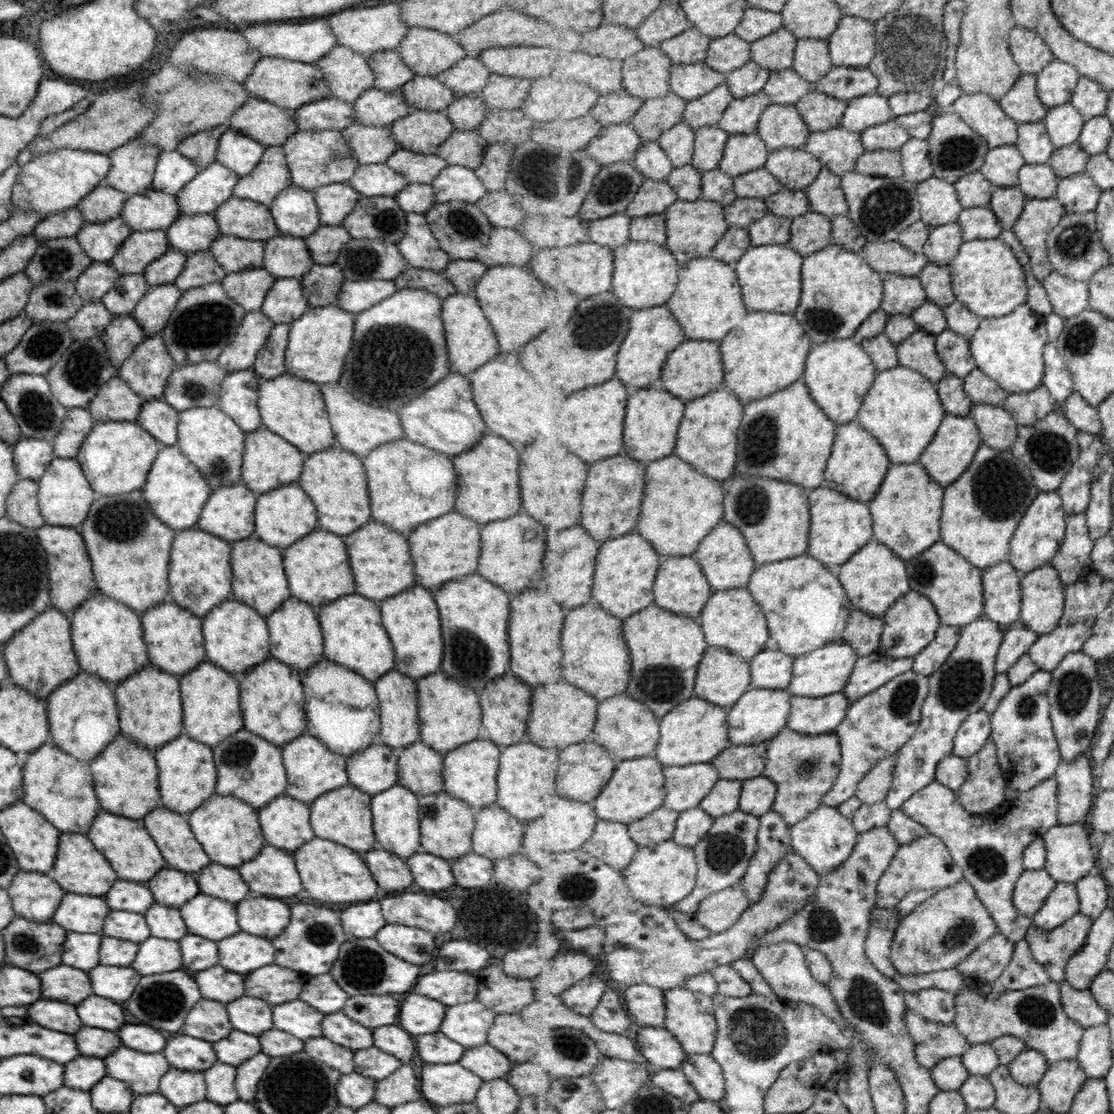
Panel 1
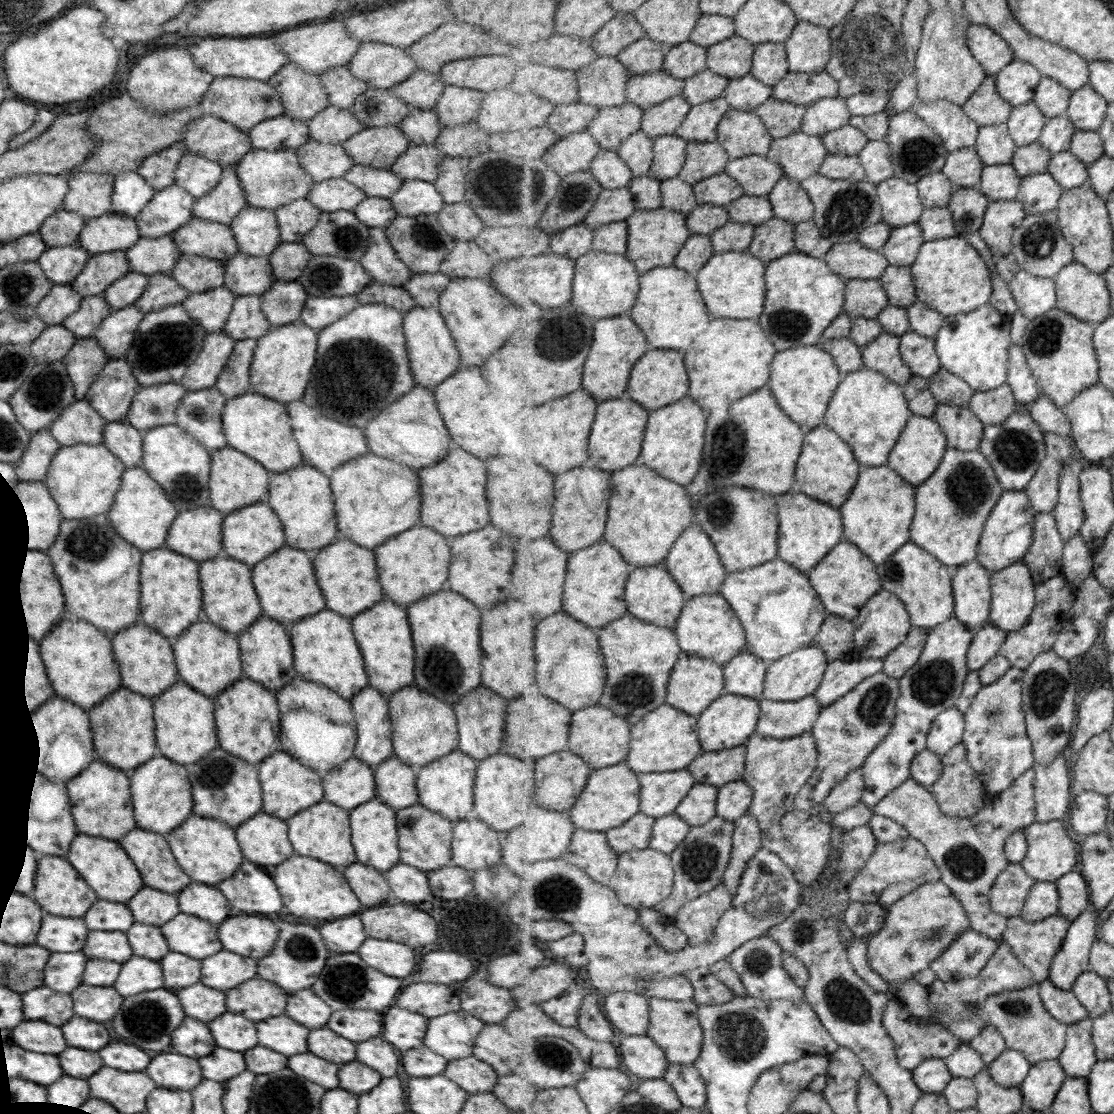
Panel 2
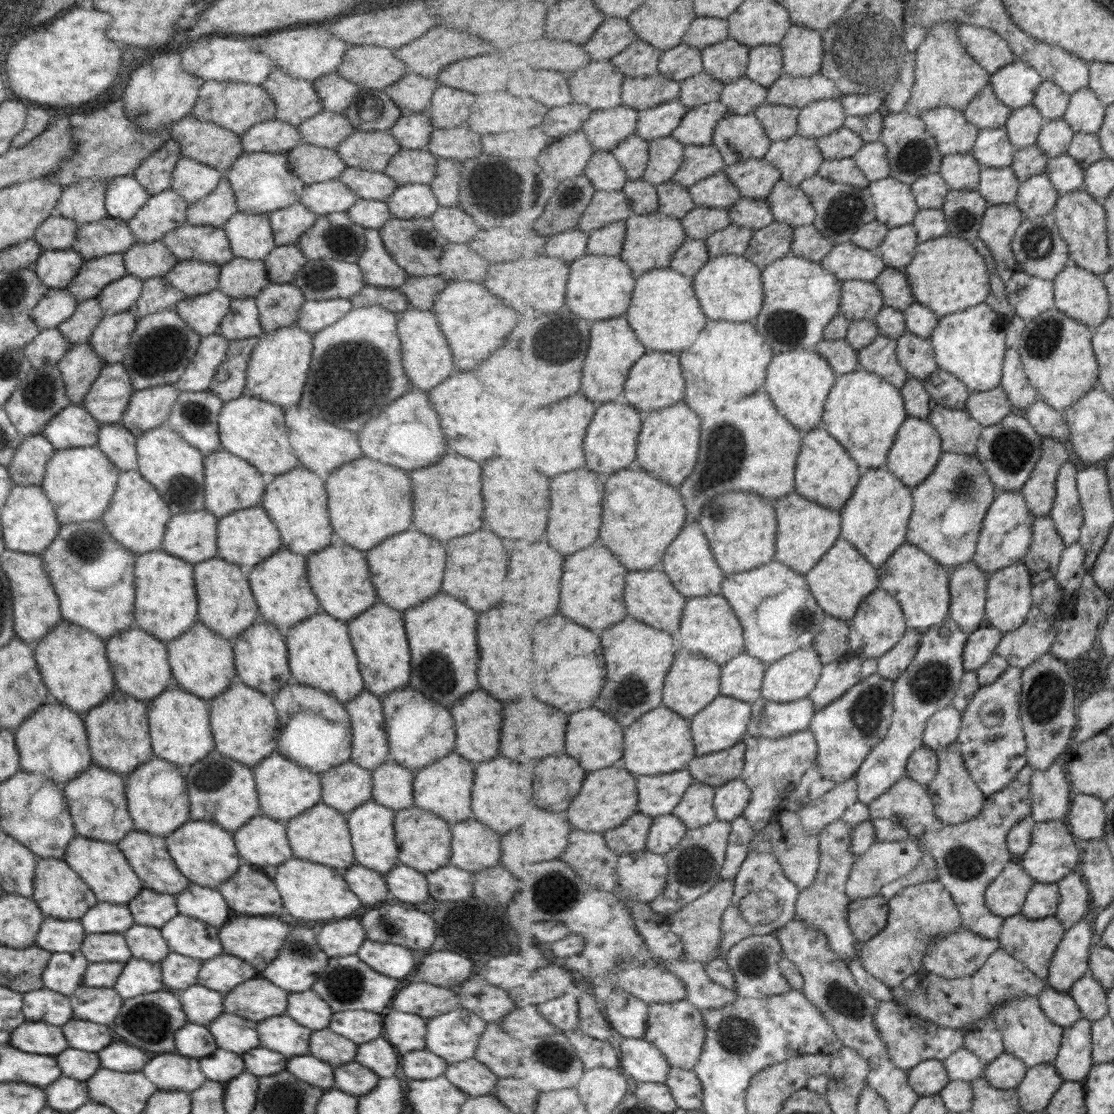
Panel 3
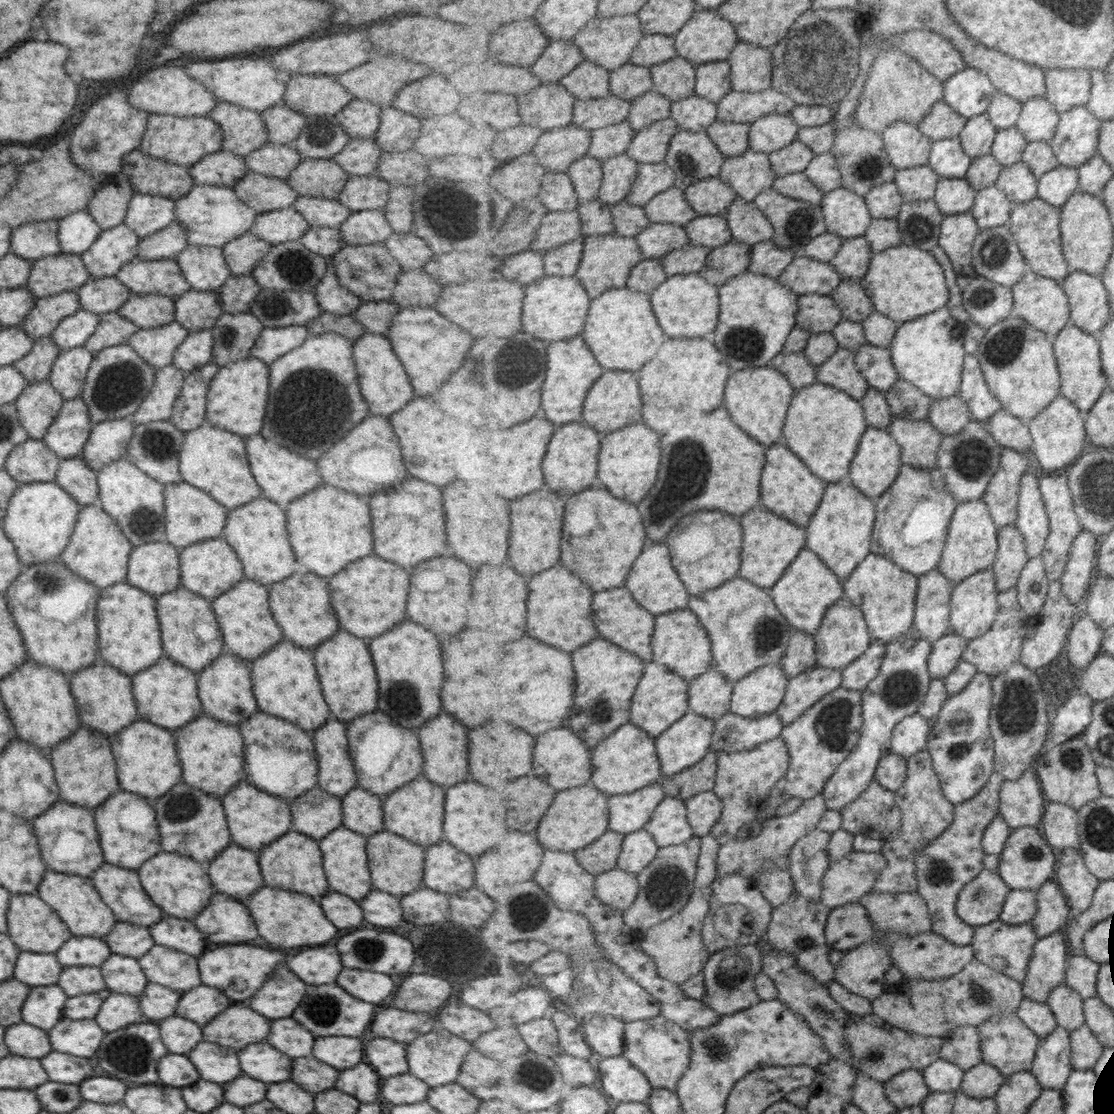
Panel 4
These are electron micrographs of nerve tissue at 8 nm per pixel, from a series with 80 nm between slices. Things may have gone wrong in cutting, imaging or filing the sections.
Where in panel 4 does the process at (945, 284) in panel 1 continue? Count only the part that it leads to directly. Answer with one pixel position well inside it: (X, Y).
(851, 296)

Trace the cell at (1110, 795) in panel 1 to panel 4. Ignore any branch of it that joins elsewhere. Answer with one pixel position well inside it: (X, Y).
(1061, 825)

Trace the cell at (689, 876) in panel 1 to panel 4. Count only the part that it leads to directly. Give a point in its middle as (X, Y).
(618, 890)

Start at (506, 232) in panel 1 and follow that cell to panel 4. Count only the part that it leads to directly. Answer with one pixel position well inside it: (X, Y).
(414, 287)

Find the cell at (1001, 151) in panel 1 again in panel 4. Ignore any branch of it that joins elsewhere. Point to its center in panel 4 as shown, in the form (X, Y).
(919, 183)

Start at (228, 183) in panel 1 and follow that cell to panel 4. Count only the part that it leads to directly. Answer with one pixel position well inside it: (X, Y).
(114, 246)

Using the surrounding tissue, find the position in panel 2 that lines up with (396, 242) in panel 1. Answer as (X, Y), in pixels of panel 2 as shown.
(362, 255)

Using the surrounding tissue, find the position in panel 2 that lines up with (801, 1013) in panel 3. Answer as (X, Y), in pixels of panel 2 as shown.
(801, 1013)

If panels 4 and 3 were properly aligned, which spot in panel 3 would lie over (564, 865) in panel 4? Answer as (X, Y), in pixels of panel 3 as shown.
(589, 847)

